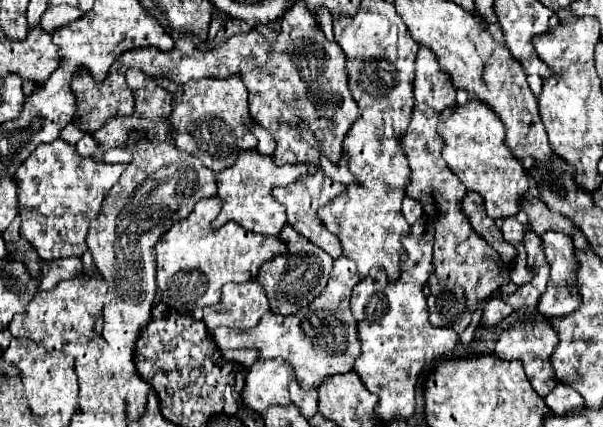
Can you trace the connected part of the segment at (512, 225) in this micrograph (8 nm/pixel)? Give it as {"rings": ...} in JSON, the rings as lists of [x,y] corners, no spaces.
{"rings":[[[511,216],[511,218],[503,218],[503,220],[501,220],[501,232],[503,232],[503,238],[505,238],[509,244],[517,246],[519,242],[523,242],[525,226],[523,226],[515,216]]]}

